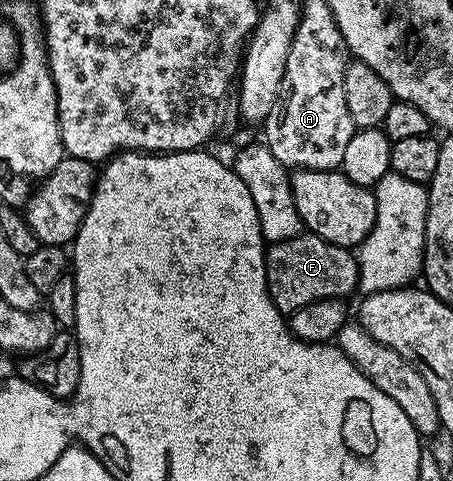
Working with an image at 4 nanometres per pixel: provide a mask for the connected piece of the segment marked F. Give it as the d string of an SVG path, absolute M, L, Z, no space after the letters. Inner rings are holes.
M302 234L295 238L278 240L270 243L265 249L265 277L271 298L275 306L283 314L299 310L299 306L307 306L307 302L319 302L319 298L349 298L352 292L358 291L357 257L350 249L341 248L337 244L327 242L312 234Z

